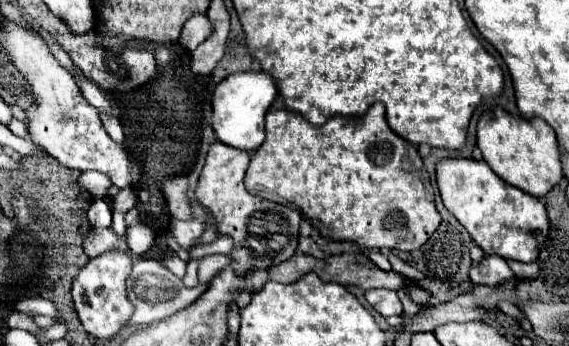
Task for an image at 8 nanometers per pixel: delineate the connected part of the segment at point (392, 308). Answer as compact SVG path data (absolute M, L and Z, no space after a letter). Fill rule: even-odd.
M368 290L364 292L368 304L380 312L384 318L386 316L400 316L402 314L402 304L396 296L396 292L392 290Z

